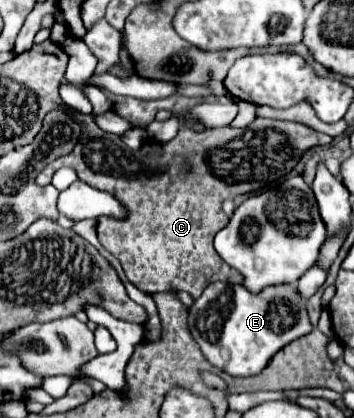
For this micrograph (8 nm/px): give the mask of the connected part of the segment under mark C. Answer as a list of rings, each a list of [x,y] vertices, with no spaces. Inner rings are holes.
[[[256,117],[244,129],[236,127],[206,129],[206,131],[180,129],[178,135],[168,143],[146,139],[140,149],[132,151],[118,135],[102,131],[96,123],[82,123],[82,137],[78,145],[72,149],[72,153],[58,157],[58,161],[54,159],[52,163],[48,163],[48,167],[38,173],[34,183],[50,185],[54,173],[60,167],[68,165],[76,169],[78,177],[84,183],[90,183],[98,189],[118,195],[118,199],[122,199],[122,203],[130,207],[130,215],[124,221],[98,219],[98,239],[112,255],[120,259],[128,281],[136,285],[140,291],[150,295],[160,291],[186,291],[194,299],[198,299],[210,283],[220,281],[218,273],[240,275],[238,271],[232,271],[220,257],[216,259],[216,249],[212,245],[214,235],[228,223],[226,213],[222,213],[222,201],[232,195],[258,191],[262,187],[266,189],[282,181],[286,173],[294,169],[294,165],[300,161],[306,149],[314,145],[328,145],[332,141],[332,137],[324,133],[318,133],[316,141],[316,133],[318,131],[300,123]]]

